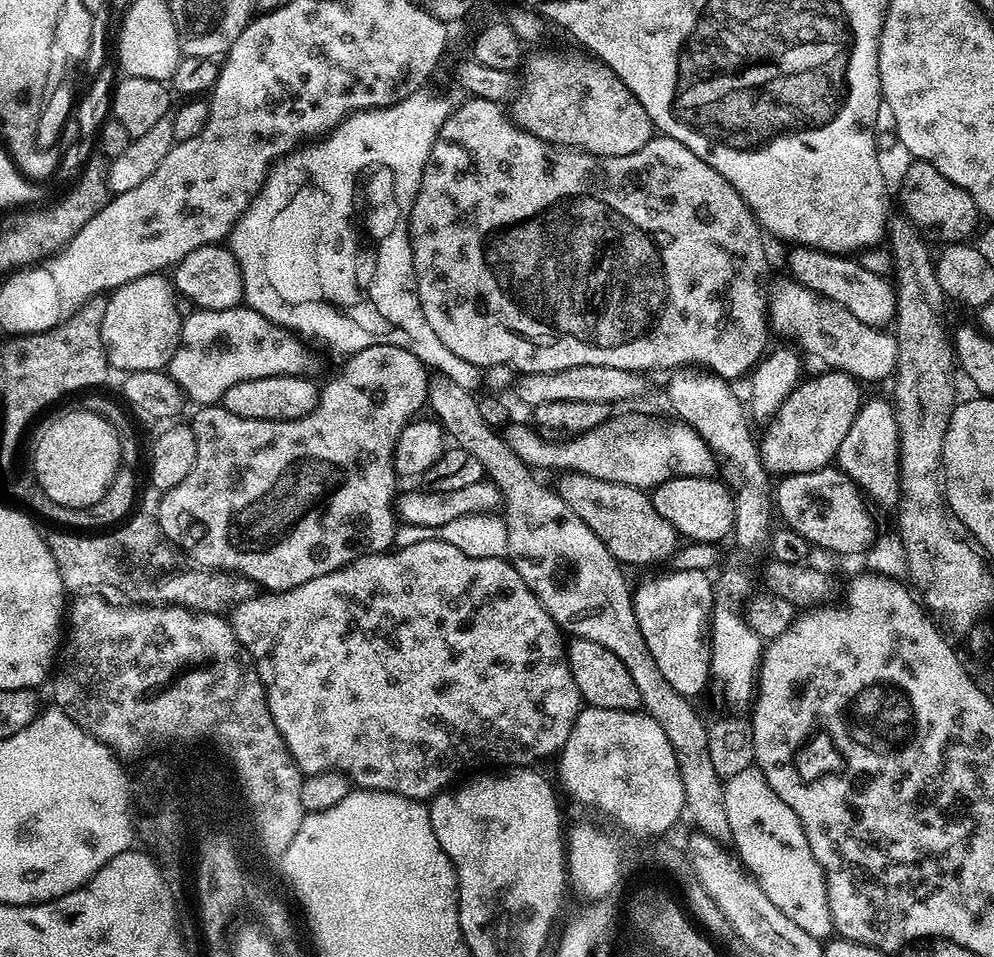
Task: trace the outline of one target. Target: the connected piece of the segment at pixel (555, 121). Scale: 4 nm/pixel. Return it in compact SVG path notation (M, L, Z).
M536 52L522 64L524 80L519 85L510 104L510 115L519 128L542 138L547 144L561 148L574 148L594 156L621 156L634 154L646 146L654 135L652 119L646 114L644 104L628 89L628 83L615 69L605 64L599 56L582 52Z

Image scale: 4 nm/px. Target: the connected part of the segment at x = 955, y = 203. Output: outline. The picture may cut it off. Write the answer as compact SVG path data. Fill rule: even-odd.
M913 159L912 165L904 172L904 181L900 184L900 204L904 207L907 219L913 228L919 230L929 241L941 240L941 245L947 246L963 241L972 232L972 227L978 221L976 204L950 178L938 174L933 164L924 160Z

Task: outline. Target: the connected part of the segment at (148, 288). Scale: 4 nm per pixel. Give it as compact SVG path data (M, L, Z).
M155 274L134 278L121 288L115 289L107 297L108 305L106 314L102 318L102 342L108 355L108 363L121 374L129 374L136 371L158 371L169 367L172 356L179 347L181 341L182 313L176 305L178 293L173 281L166 278L167 275Z

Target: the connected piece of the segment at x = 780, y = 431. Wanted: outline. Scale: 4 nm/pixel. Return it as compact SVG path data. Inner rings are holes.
M824 370L821 376L796 385L767 421L768 429L758 440L760 460L769 473L777 472L777 477L783 478L829 467L862 407L859 387L855 376L839 370Z

